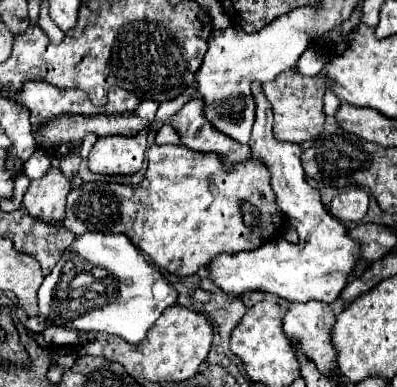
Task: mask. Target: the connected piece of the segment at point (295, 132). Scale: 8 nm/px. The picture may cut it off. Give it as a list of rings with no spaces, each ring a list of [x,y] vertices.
[[[287,70],[287,72],[281,72],[273,82],[263,84],[263,92],[273,106],[273,114],[275,114],[273,134],[277,140],[301,144],[301,142],[313,140],[323,132],[323,124],[327,118],[323,112],[323,94],[325,94],[323,76],[317,74],[313,78],[305,78],[293,70]]]

